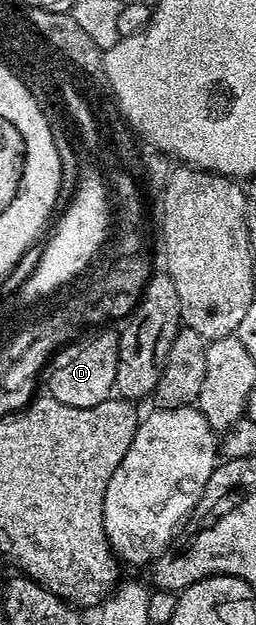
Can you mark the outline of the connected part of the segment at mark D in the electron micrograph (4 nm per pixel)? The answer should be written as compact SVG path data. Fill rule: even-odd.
M99 329L84 335L87 335L84 339L79 339L68 347L67 344L60 346L45 368L46 394L61 401L61 405L73 405L77 409L89 409L112 398L119 364L118 330Z

